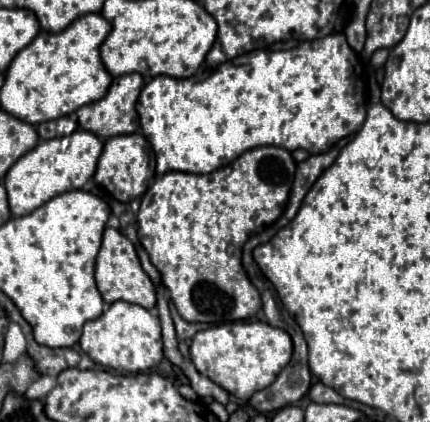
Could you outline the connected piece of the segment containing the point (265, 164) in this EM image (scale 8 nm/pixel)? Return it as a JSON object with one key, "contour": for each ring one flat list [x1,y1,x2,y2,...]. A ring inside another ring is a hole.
{"contour":[[258,146,210,174,166,172,158,176,142,196,138,210,138,240,148,252,150,262,158,268,174,306,184,320,228,324,252,318,262,308,260,292,242,270,242,246,250,234,264,230,282,214,294,172,296,162,288,150,278,146]]}

